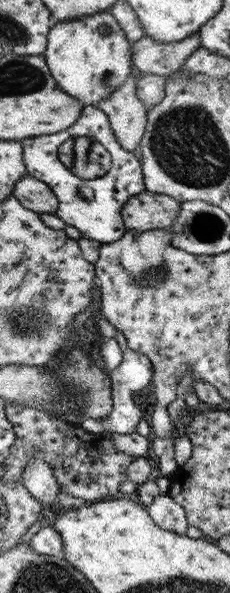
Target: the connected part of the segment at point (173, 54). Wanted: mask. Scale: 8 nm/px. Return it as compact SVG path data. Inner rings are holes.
M196 32L180 42L156 42L144 36L131 43L132 64L140 75L168 77L180 71L188 57L200 47L200 34Z

